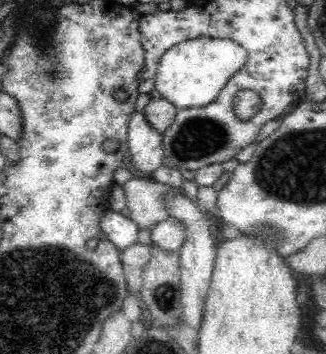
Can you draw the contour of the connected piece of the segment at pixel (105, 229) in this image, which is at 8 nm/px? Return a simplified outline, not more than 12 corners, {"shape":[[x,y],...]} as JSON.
{"shape":[[108,209],[99,233],[118,250],[137,241],[139,226]]}

